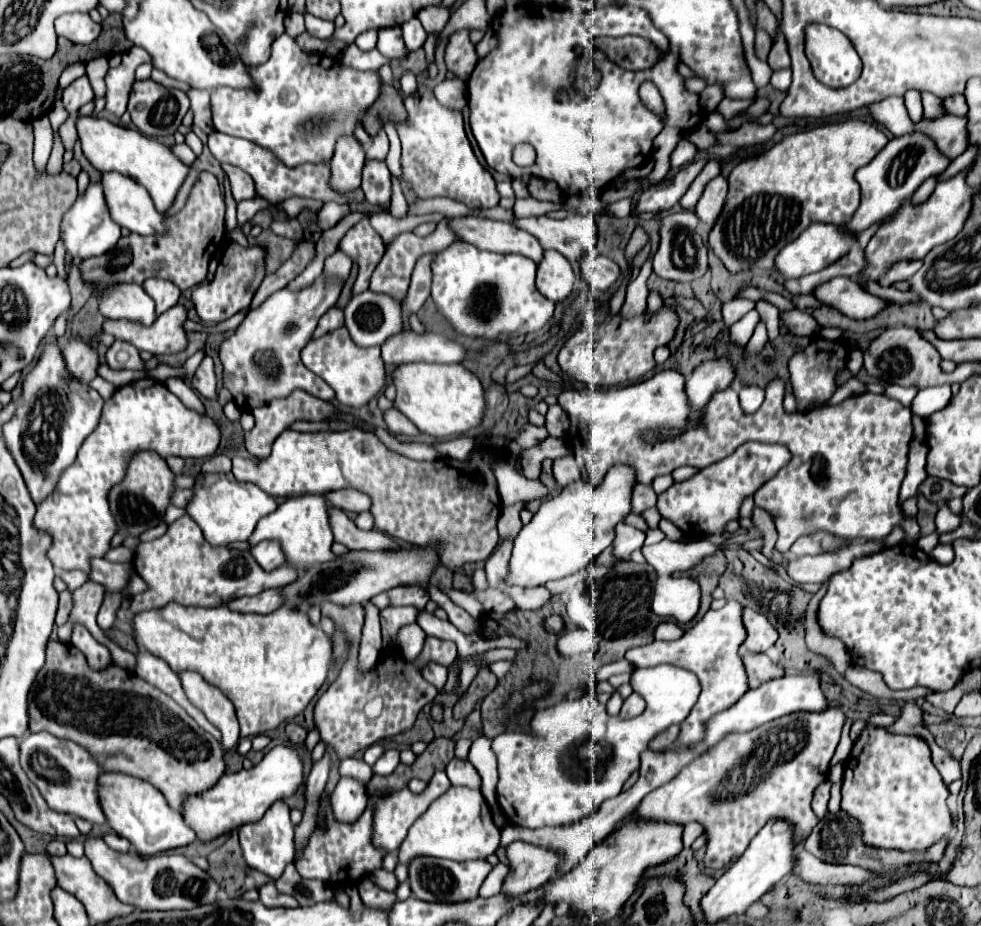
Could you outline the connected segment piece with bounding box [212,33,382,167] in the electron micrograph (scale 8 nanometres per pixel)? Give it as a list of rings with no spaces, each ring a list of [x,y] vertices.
[[[286,33],[274,41],[270,59],[264,65],[248,69],[256,81],[256,89],[216,89],[216,93],[212,93],[214,129],[272,151],[288,167],[332,161],[338,137],[354,135],[356,125],[362,123],[366,111],[378,101],[382,87],[378,71],[358,71],[322,53],[306,53]]]

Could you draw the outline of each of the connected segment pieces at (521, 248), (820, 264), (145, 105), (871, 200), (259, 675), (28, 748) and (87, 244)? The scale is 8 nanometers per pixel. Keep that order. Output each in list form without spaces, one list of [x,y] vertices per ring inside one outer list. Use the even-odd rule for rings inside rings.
[[[456,217],[452,219],[452,227],[456,227],[456,233],[460,231],[462,241],[472,243],[478,249],[494,253],[518,253],[530,257],[534,263],[544,259],[540,241],[530,233],[516,229],[512,223],[480,217]]]
[[[810,225],[798,239],[788,243],[778,255],[776,255],[776,269],[784,275],[784,279],[796,279],[804,277],[808,273],[816,273],[842,255],[848,253],[848,249],[854,245],[854,237],[840,237],[840,227],[836,225]]]
[[[146,79],[146,81],[134,81],[132,93],[130,93],[130,103],[128,103],[128,113],[132,115],[132,123],[138,127],[140,133],[144,133],[148,137],[164,137],[164,135],[176,133],[188,107],[190,107],[190,101],[184,91],[166,89],[158,83],[154,83],[152,79]]]
[[[912,133],[912,137],[894,137],[880,155],[876,155],[864,169],[858,169],[856,181],[860,183],[864,195],[852,219],[842,225],[844,233],[856,235],[862,229],[870,227],[872,223],[892,215],[908,199],[908,195],[912,195],[928,177],[942,173],[948,163],[950,161],[944,161],[944,157],[936,153],[928,137],[920,133]]]
[[[168,605],[160,611],[138,613],[134,617],[136,641],[140,647],[152,655],[164,659],[170,669],[196,671],[210,685],[218,687],[234,705],[240,721],[240,737],[256,737],[278,729],[282,723],[300,715],[306,705],[314,699],[324,679],[328,677],[332,663],[332,637],[322,631],[320,625],[314,625],[310,617],[300,611],[286,607],[270,613],[268,617],[252,617],[244,613],[230,611],[228,607],[182,607]]]
[[[28,733],[20,741],[20,763],[52,809],[64,811],[96,825],[106,823],[98,799],[98,779],[106,773],[106,769],[96,761],[96,757],[88,749],[82,749],[74,741],[58,739],[52,733]]]
[[[100,181],[90,183],[88,189],[84,193],[80,193],[78,199],[74,201],[74,205],[64,213],[62,223],[60,223],[60,237],[62,237],[66,253],[74,259],[76,257],[78,259],[100,257],[116,247],[118,239],[122,237],[122,227],[116,221],[112,221],[112,217],[108,213],[108,205],[104,201],[104,189],[102,189]]]

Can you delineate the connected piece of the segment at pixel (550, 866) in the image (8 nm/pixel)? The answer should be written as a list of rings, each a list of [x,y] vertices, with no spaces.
[[[526,841],[510,843],[506,847],[506,855],[512,869],[508,881],[504,881],[504,893],[508,895],[520,895],[546,885],[558,875],[562,865],[562,853]]]

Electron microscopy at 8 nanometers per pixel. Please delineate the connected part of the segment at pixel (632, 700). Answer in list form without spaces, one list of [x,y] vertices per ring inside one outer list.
[[[632,693],[632,695],[624,701],[622,711],[620,711],[620,717],[624,717],[624,719],[628,719],[628,717],[636,717],[636,715],[640,715],[640,713],[644,711],[644,707],[646,707],[644,699],[642,699],[638,693]]]

